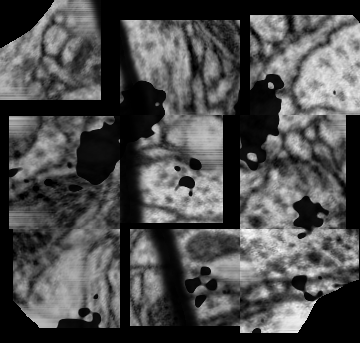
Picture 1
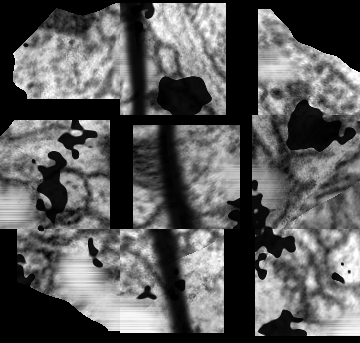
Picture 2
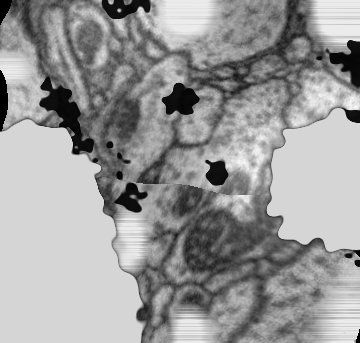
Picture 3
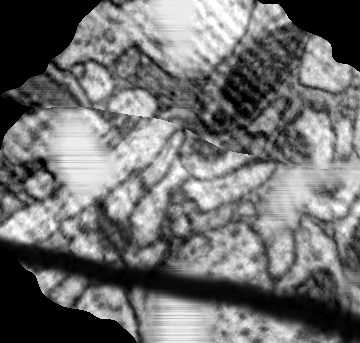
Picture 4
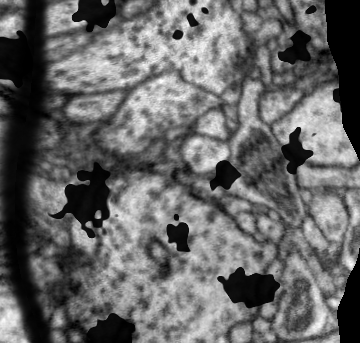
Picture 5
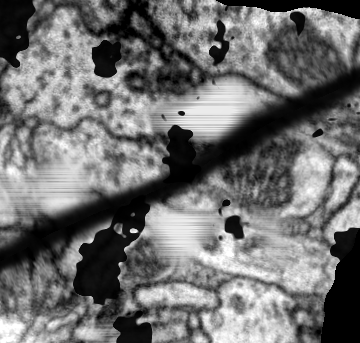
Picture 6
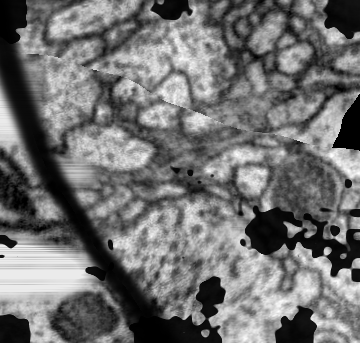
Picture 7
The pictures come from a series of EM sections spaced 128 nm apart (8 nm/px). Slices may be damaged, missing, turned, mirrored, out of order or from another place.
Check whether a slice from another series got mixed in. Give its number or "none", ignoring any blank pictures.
2

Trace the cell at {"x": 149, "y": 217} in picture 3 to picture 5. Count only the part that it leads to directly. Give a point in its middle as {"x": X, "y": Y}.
{"x": 161, "y": 103}

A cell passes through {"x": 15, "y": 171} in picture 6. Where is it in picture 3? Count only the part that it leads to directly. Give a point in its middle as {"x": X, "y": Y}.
{"x": 224, "y": 71}

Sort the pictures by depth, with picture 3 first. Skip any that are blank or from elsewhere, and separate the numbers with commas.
3, 6, 4, 1, 5, 7

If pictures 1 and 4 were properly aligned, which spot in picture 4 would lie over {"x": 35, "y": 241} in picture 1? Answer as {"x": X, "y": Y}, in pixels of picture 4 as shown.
{"x": 282, "y": 55}

